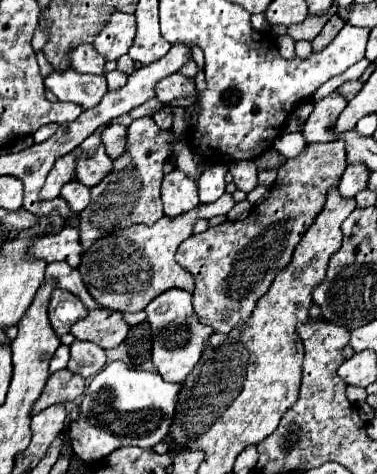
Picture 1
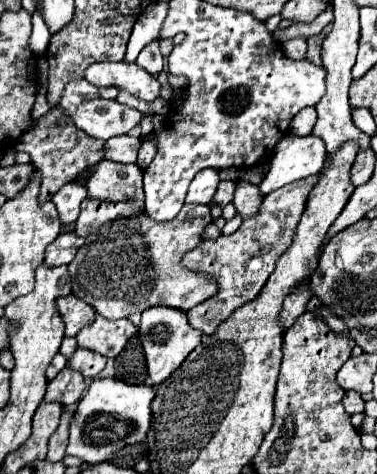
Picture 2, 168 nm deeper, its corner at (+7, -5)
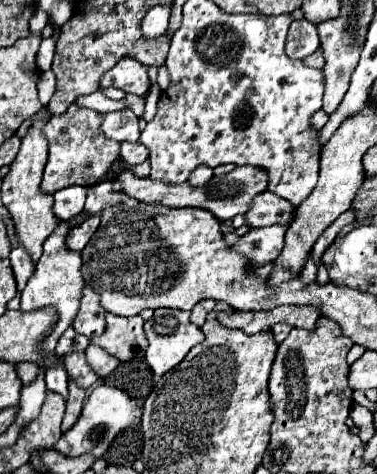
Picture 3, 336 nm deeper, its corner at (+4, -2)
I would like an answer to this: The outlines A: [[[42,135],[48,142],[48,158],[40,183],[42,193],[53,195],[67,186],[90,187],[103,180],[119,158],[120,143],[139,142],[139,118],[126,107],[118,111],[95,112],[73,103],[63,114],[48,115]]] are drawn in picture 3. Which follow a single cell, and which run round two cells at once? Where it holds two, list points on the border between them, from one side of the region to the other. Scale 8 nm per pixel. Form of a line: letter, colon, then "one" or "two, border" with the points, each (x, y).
A: two, border (101, 113), (98, 130), (108, 138), (121, 142)

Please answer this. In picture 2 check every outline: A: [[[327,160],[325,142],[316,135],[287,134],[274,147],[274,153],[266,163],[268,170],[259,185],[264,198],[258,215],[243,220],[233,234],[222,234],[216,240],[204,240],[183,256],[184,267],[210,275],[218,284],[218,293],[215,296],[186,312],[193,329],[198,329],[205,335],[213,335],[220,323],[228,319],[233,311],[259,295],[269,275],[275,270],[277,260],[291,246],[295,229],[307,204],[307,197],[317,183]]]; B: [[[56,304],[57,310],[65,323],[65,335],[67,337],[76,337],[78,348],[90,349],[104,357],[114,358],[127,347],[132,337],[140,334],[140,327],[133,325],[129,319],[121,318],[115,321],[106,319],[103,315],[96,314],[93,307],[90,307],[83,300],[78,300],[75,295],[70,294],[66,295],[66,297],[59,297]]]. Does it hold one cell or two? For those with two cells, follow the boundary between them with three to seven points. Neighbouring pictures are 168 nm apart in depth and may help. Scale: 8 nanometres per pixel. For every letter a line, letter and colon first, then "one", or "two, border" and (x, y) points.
A: two, border (318, 174), (310, 174), (288, 182), (264, 196)
B: two, border (96, 314), (92, 321), (87, 326), (84, 326), (76, 336)

